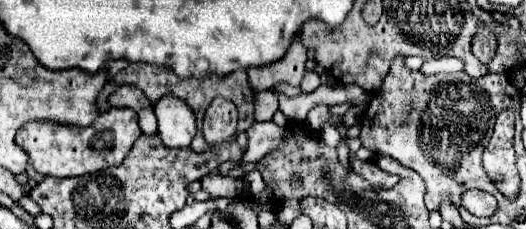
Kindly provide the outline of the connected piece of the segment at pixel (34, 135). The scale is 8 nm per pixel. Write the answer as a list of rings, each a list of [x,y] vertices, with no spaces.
[[[110,108],[108,112],[100,114],[94,124],[86,128],[78,128],[74,124],[58,124],[48,120],[34,120],[26,122],[18,134],[16,142],[26,150],[32,160],[36,172],[44,176],[82,176],[94,174],[108,166],[118,166],[130,152],[132,144],[142,134],[138,126],[138,114],[132,108]]]

